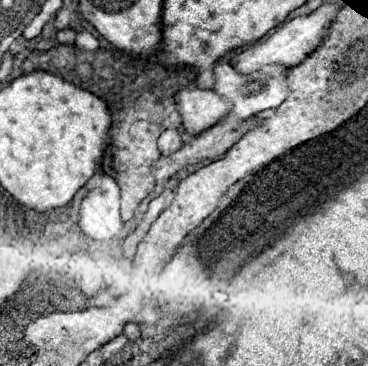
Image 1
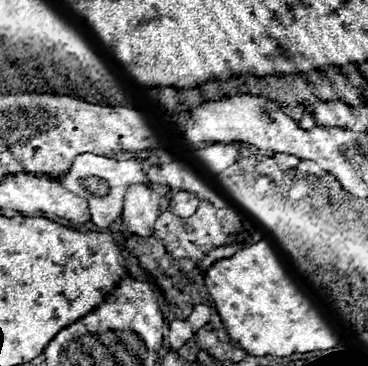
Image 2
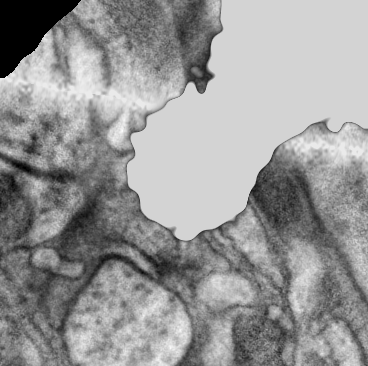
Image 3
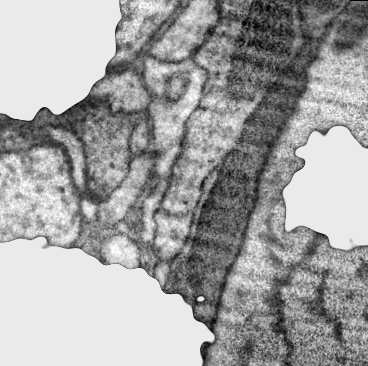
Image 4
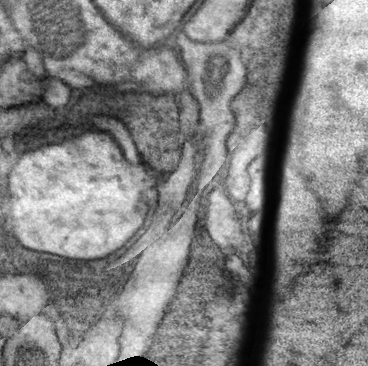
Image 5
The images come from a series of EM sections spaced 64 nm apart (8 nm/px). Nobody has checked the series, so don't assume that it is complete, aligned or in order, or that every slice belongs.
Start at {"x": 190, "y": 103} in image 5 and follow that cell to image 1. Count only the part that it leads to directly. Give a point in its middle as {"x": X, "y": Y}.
{"x": 170, "y": 141}

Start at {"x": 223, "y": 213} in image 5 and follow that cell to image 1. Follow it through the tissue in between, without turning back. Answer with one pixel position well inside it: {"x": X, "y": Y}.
{"x": 99, "y": 215}

